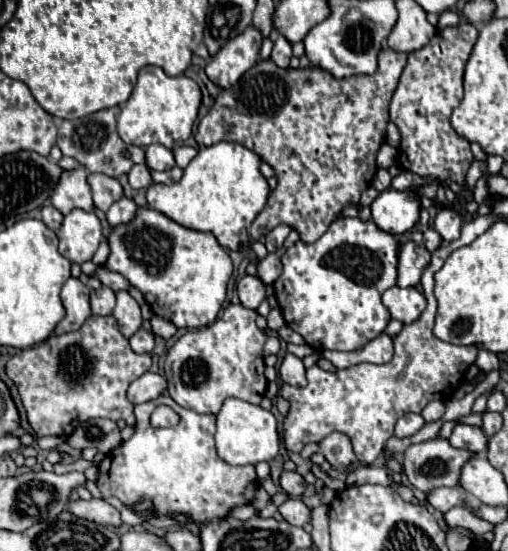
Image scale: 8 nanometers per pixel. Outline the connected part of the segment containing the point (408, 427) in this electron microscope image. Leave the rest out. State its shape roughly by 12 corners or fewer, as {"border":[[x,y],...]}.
{"border":[[409,413],[395,425],[399,439],[411,437],[423,427],[423,417]]}

